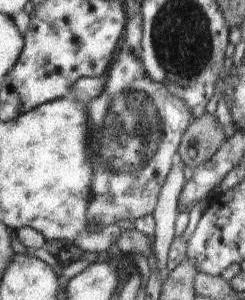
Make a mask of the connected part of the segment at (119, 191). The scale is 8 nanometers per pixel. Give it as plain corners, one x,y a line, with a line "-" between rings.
121,49
114,57
112,63
109,65
107,72
105,73
106,79
103,90
100,95
97,95
94,99
91,99
85,104
85,110
87,113
87,153
92,159
93,168
91,169
91,196
89,197
89,204
86,210
87,228
91,232
101,231
106,225
121,224
124,226
130,226
136,219
140,217
146,217
148,214
152,214
157,204
160,188
166,179
168,173
171,170
171,163
174,157
177,156
177,149
182,139
184,130
190,125
193,117
189,112
190,104
184,100
175,96
169,87
161,84
160,82
152,81
147,73
143,69
142,62
139,60
137,54
130,50

